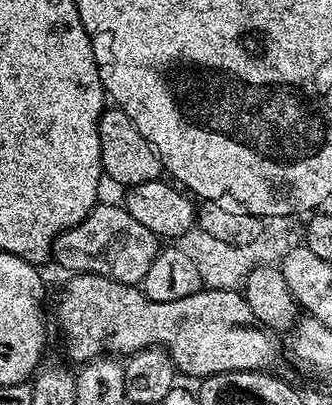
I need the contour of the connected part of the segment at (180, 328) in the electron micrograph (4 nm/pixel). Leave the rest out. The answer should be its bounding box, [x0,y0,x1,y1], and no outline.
[57,274,277,380]

